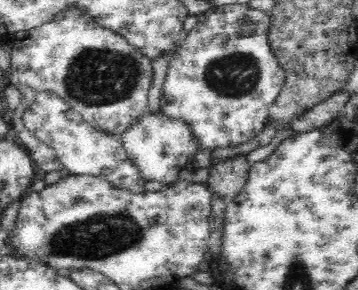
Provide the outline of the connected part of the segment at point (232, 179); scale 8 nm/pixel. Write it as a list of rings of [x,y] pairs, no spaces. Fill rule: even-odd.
[[[238,154],[234,157],[216,159],[209,166],[207,185],[211,193],[222,195],[223,198],[238,193],[245,184],[248,173],[248,157]]]

